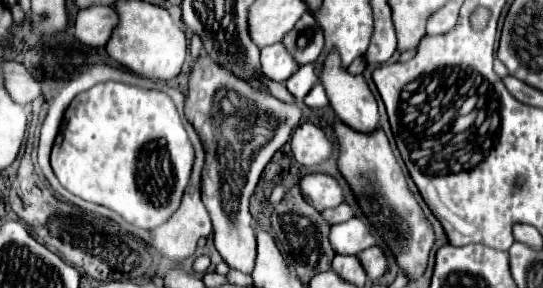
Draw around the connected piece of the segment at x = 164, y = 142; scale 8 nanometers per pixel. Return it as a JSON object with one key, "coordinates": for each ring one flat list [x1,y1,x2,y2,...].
{"coordinates":[[102,82,78,94,68,106,50,164,60,184,74,196,118,212,136,228,158,228,182,202,194,148,166,92]]}

